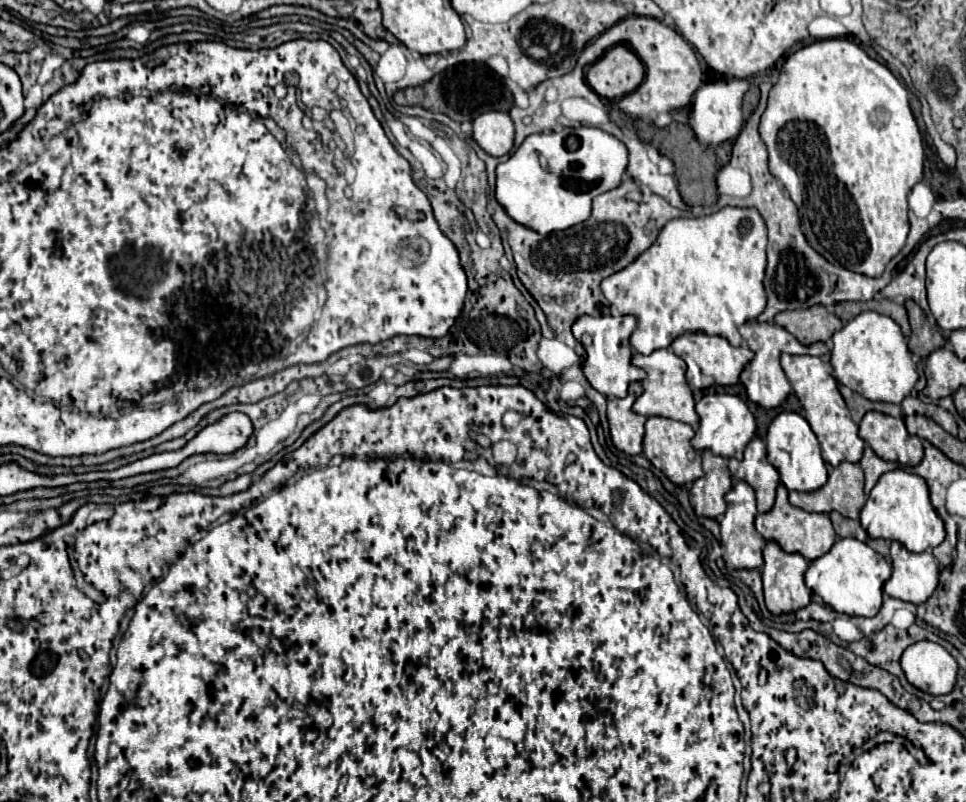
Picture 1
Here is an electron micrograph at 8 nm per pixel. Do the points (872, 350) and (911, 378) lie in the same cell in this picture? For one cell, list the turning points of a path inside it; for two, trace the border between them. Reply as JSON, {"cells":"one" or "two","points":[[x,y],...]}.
{"cells":"one","points":[[886,370]]}

